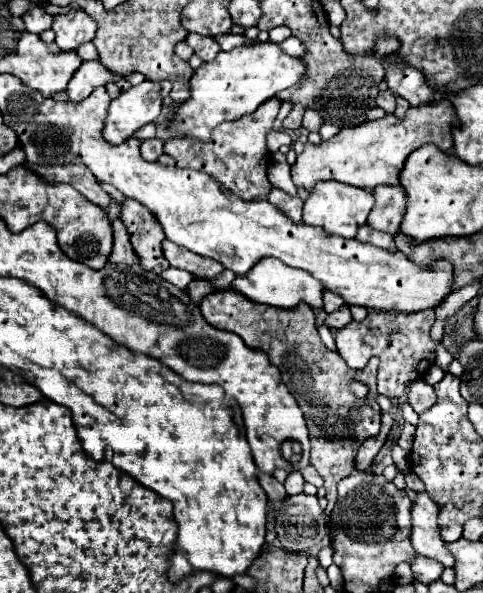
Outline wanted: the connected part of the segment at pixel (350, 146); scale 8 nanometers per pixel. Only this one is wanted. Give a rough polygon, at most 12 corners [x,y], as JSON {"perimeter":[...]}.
{"perimeter":[[448,100],[306,142],[296,188],[396,186],[410,152],[452,148]]}

